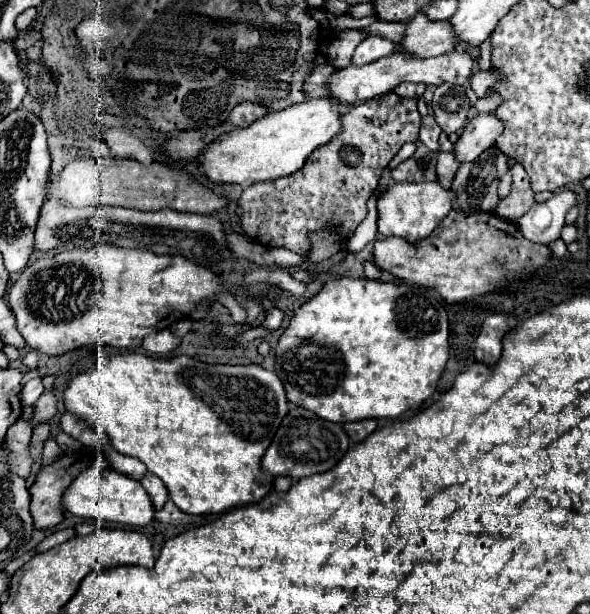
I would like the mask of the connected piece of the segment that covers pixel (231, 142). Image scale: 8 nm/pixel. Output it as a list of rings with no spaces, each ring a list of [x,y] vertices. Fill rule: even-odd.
[[[327,95],[295,103],[283,111],[271,111],[265,117],[251,123],[249,127],[235,127],[233,131],[223,133],[217,141],[213,141],[201,153],[201,171],[213,183],[259,183],[299,171],[315,149],[327,145],[335,135],[343,131],[341,117],[343,111],[347,111],[349,107],[351,105]]]

